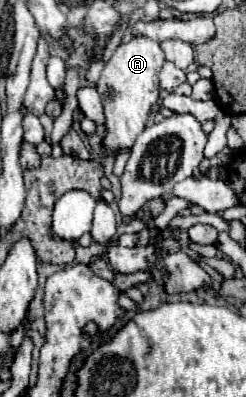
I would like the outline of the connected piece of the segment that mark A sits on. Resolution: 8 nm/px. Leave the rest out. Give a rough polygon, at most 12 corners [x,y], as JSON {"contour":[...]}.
{"contour":[[144,35],[104,65],[106,151],[132,147],[158,101],[166,59]]}

